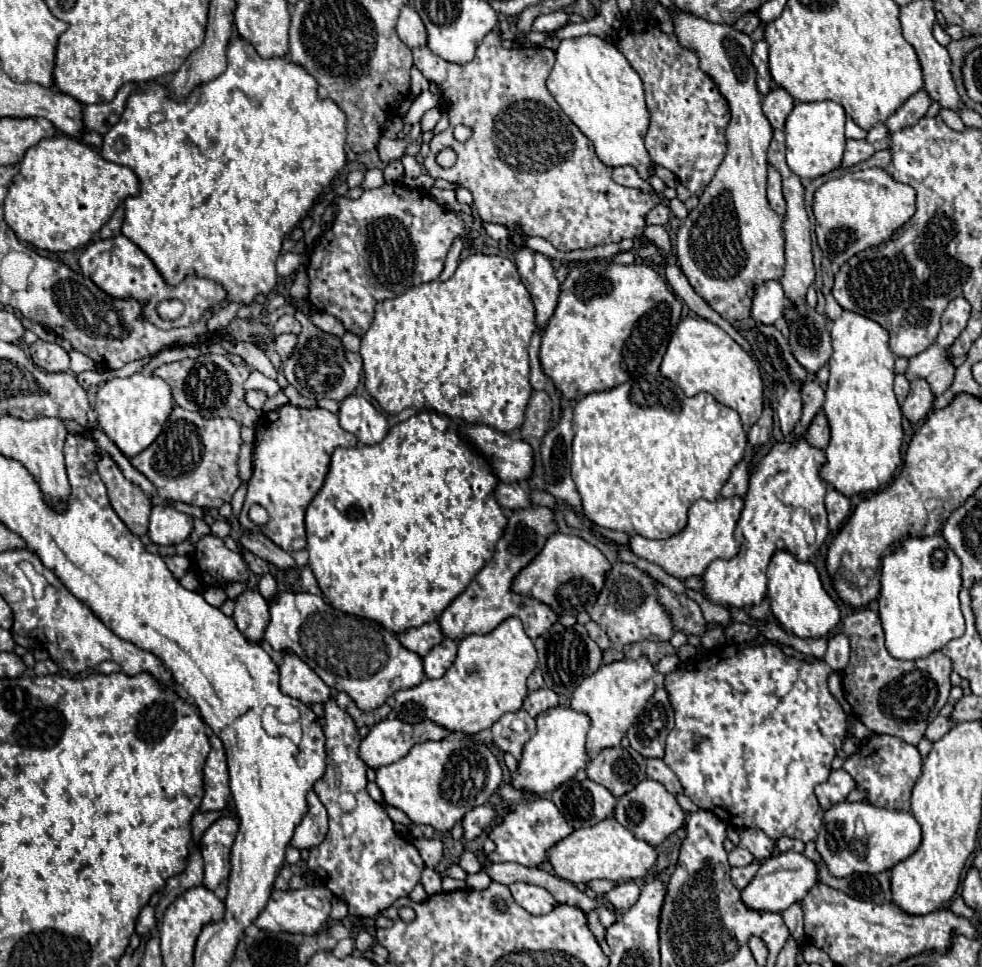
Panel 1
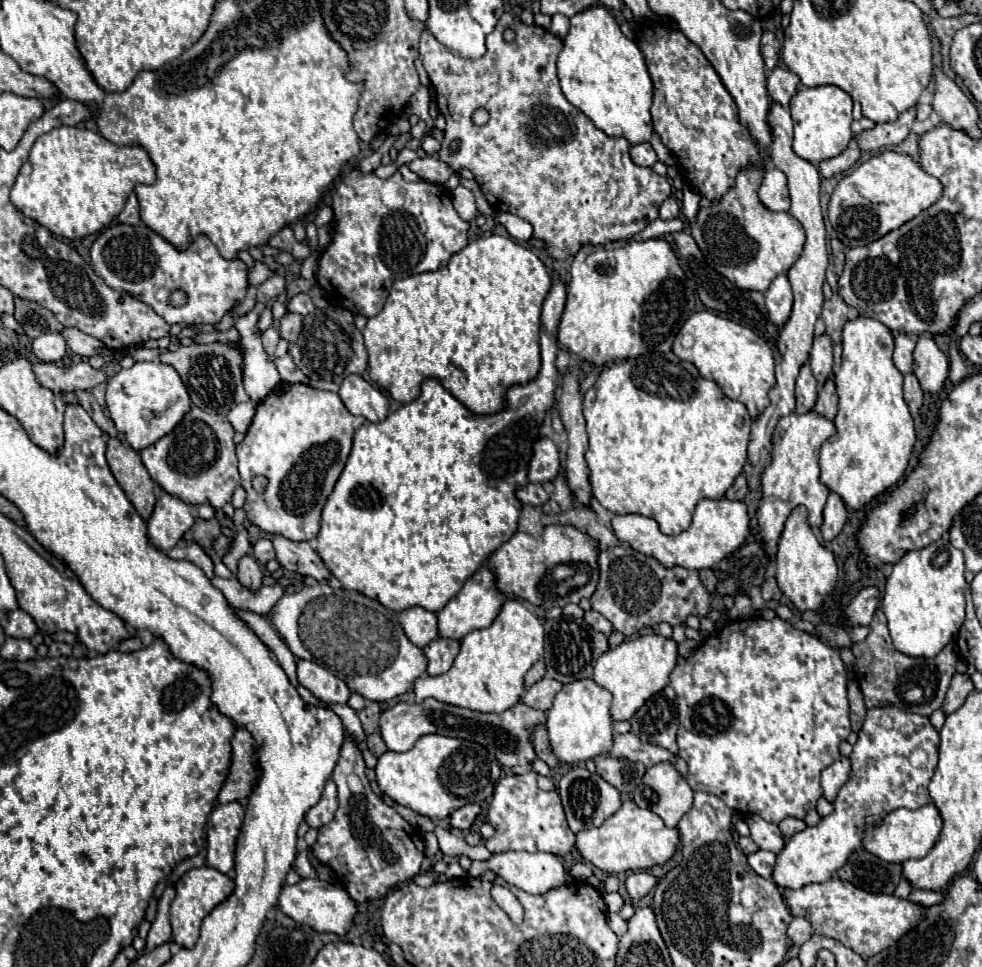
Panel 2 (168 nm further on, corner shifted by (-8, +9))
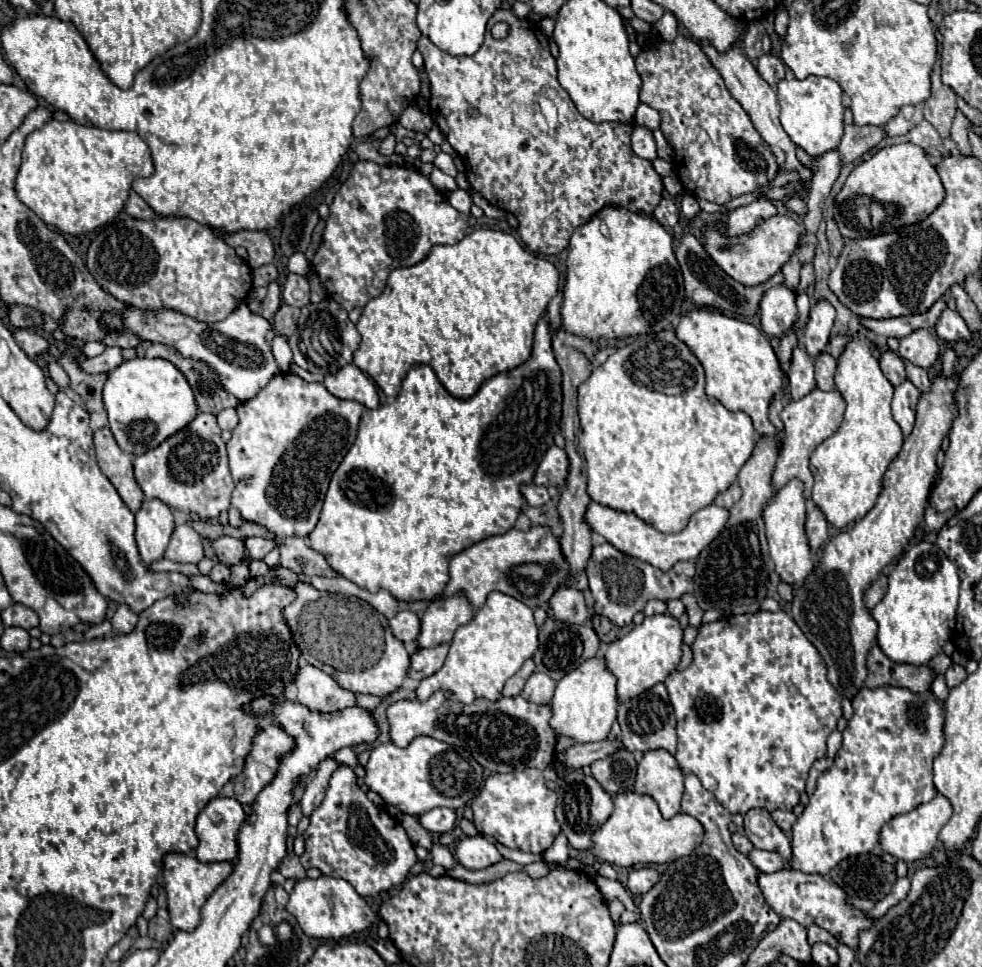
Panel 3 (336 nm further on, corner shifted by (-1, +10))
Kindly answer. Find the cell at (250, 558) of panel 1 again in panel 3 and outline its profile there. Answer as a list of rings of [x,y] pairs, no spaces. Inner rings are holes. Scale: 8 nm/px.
[[[252,536],[252,538],[246,538],[244,540],[244,546],[246,546],[246,552],[250,554],[252,560],[262,560],[274,548],[274,542],[272,540],[266,540],[266,538]]]

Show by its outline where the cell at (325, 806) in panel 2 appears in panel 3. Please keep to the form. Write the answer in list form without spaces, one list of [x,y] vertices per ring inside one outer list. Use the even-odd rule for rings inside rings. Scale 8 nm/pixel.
[[[326,758],[326,760],[320,762],[320,766],[312,774],[312,778],[306,782],[304,794],[302,794],[302,800],[300,800],[300,806],[302,806],[304,816],[310,816],[322,804],[324,794],[326,794],[326,788],[328,788],[328,780],[330,780],[332,772],[338,766],[340,766],[340,762],[336,762],[334,758]]]

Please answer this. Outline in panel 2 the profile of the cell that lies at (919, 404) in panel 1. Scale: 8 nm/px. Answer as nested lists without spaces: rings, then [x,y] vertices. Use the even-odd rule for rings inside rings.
[[[931,335],[919,337],[917,347],[913,351],[913,359],[915,359],[913,373],[917,375],[921,389],[925,393],[939,393],[949,373],[949,359],[937,347]]]

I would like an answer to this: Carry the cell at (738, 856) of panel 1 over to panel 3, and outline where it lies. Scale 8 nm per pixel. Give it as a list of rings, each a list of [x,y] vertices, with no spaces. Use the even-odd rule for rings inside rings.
[[[738,832],[732,834],[732,844],[734,844],[734,848],[736,848],[738,852],[742,852],[742,854],[746,854],[746,856],[748,856],[748,854],[752,852],[752,848],[754,848],[752,842],[750,842],[744,834],[738,834]]]

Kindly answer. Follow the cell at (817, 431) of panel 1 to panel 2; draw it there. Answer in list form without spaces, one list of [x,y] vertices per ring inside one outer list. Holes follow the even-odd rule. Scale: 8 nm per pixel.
[[[827,379],[825,385],[819,389],[819,399],[815,403],[815,413],[835,419],[837,415],[837,393],[835,393],[835,383],[833,379]]]

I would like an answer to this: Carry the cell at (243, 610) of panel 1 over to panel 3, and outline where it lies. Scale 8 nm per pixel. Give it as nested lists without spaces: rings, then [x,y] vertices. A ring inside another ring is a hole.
[[[220,536],[218,540],[212,542],[212,548],[214,548],[216,556],[220,558],[220,562],[226,566],[234,566],[234,564],[244,562],[244,542],[238,538]]]

